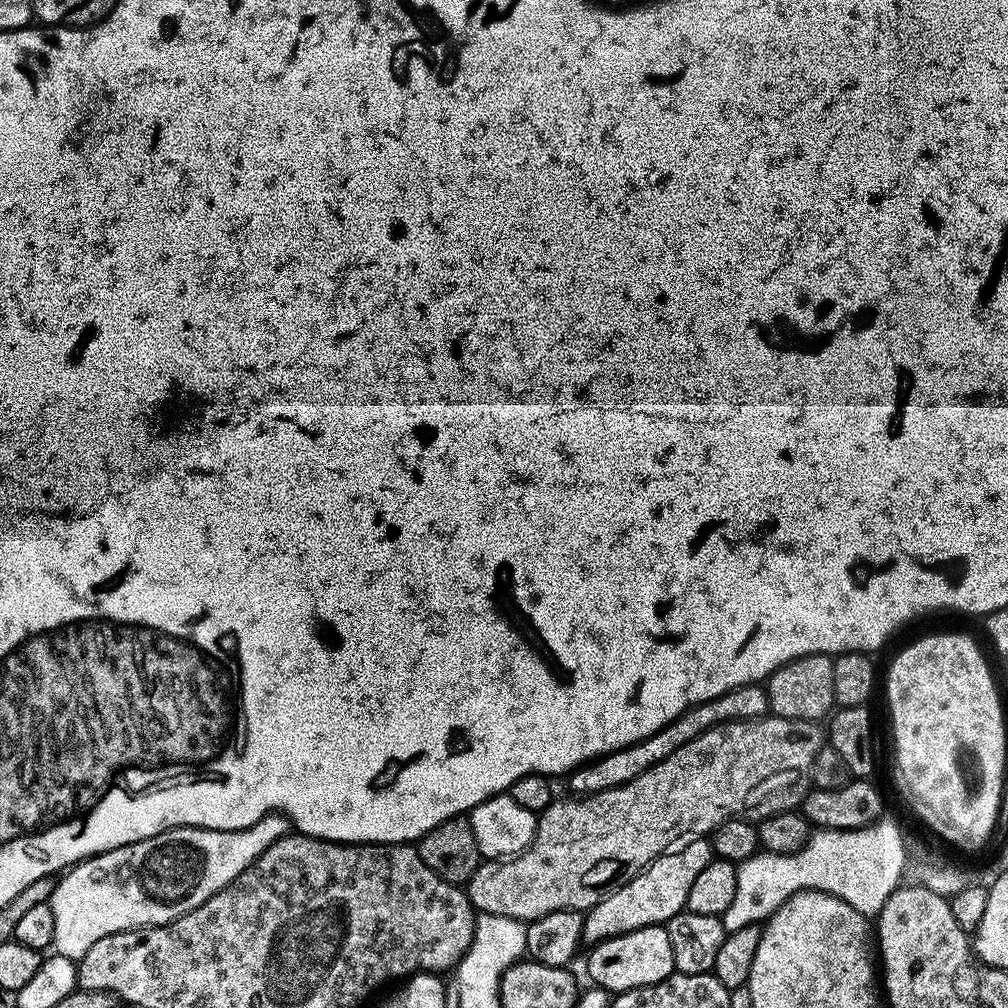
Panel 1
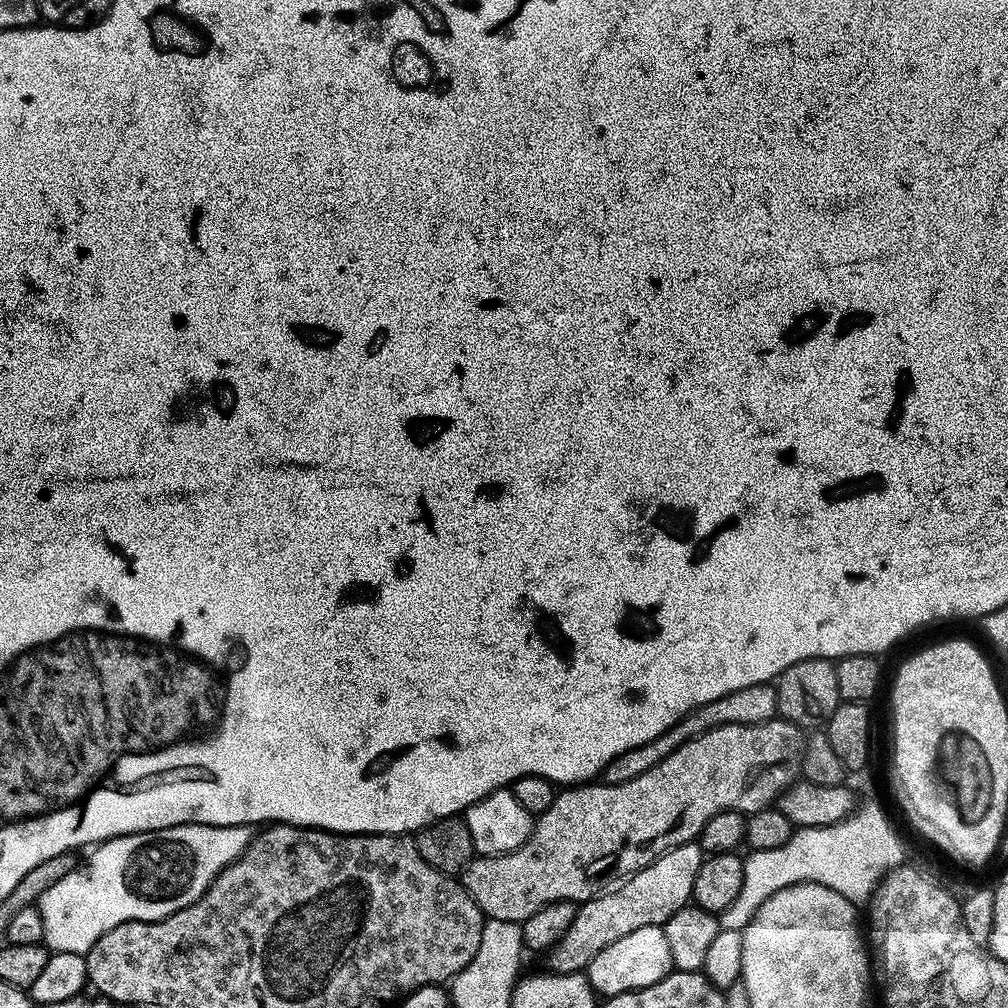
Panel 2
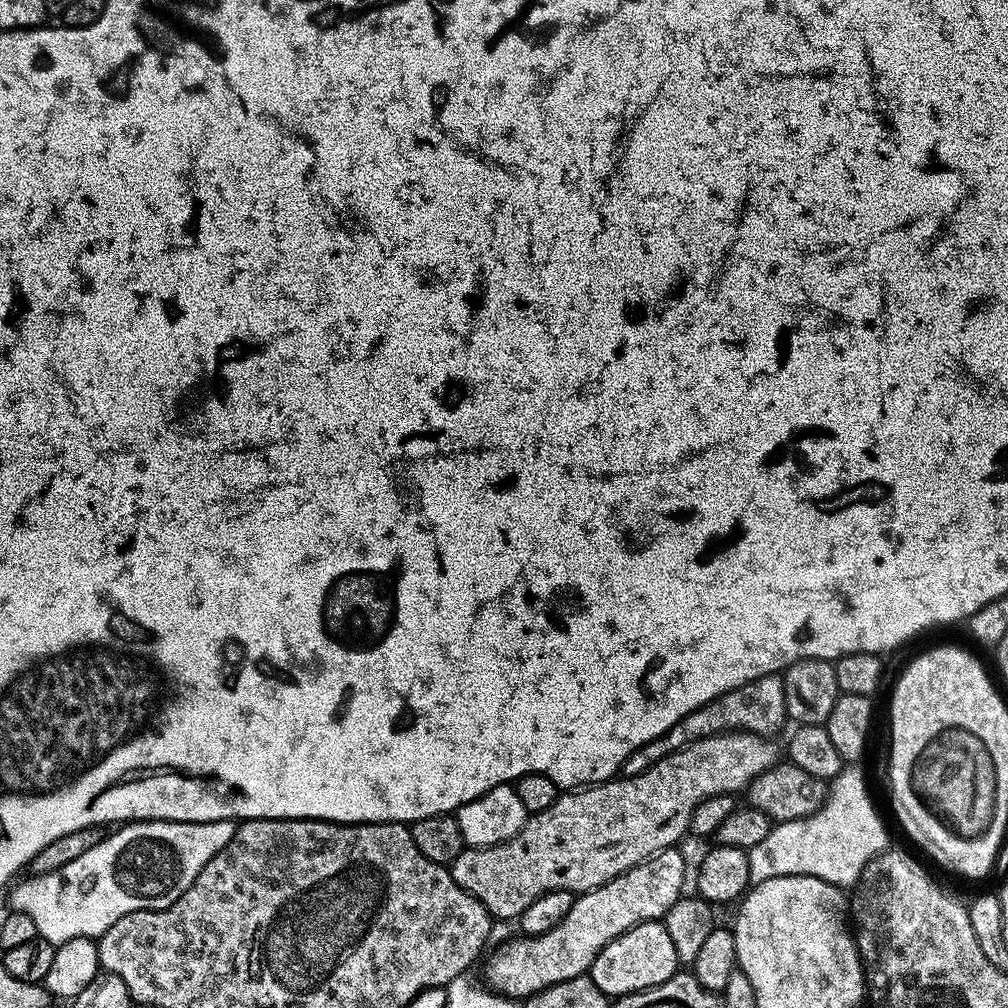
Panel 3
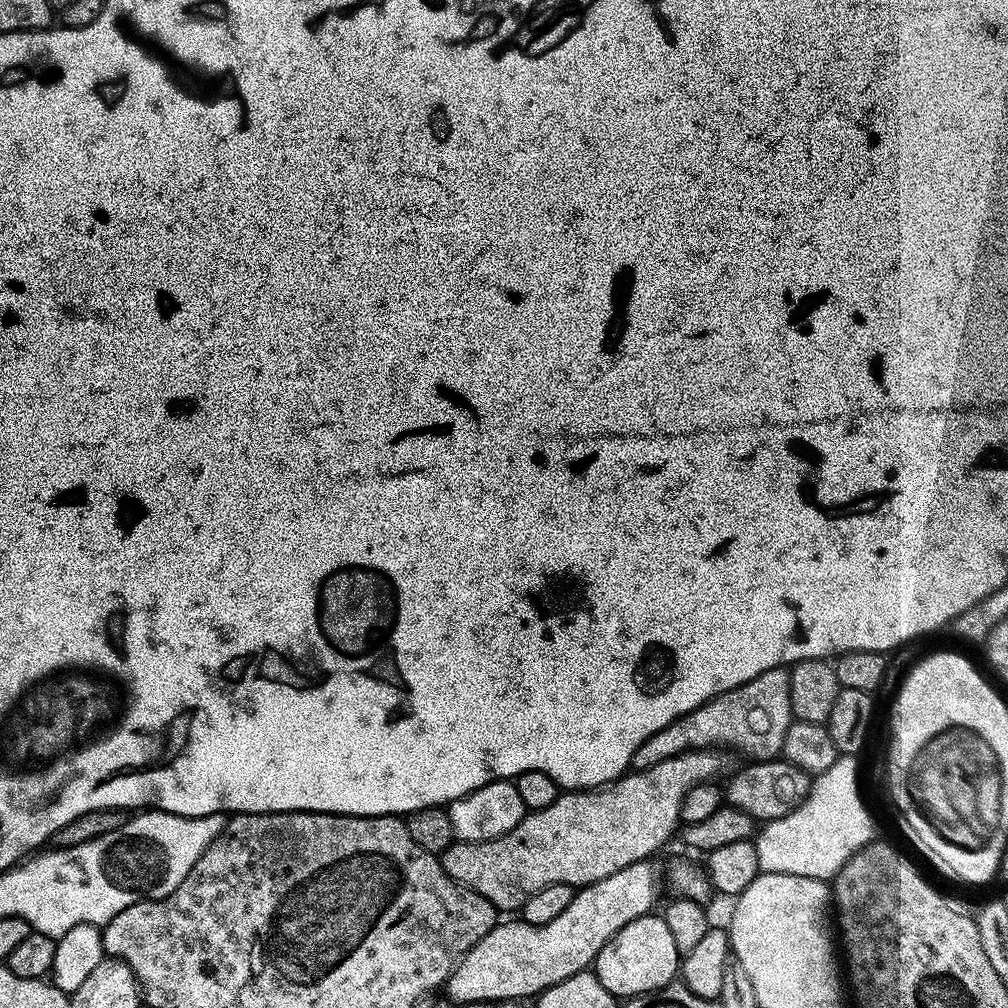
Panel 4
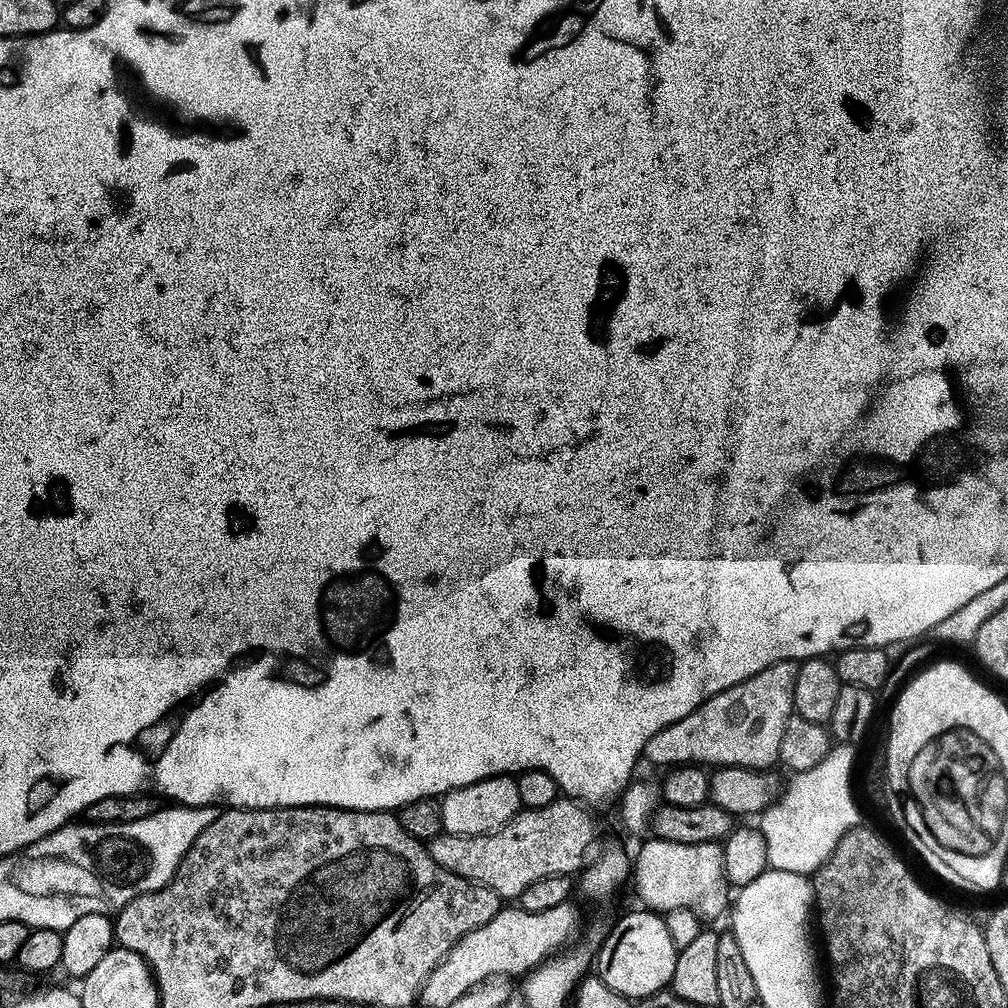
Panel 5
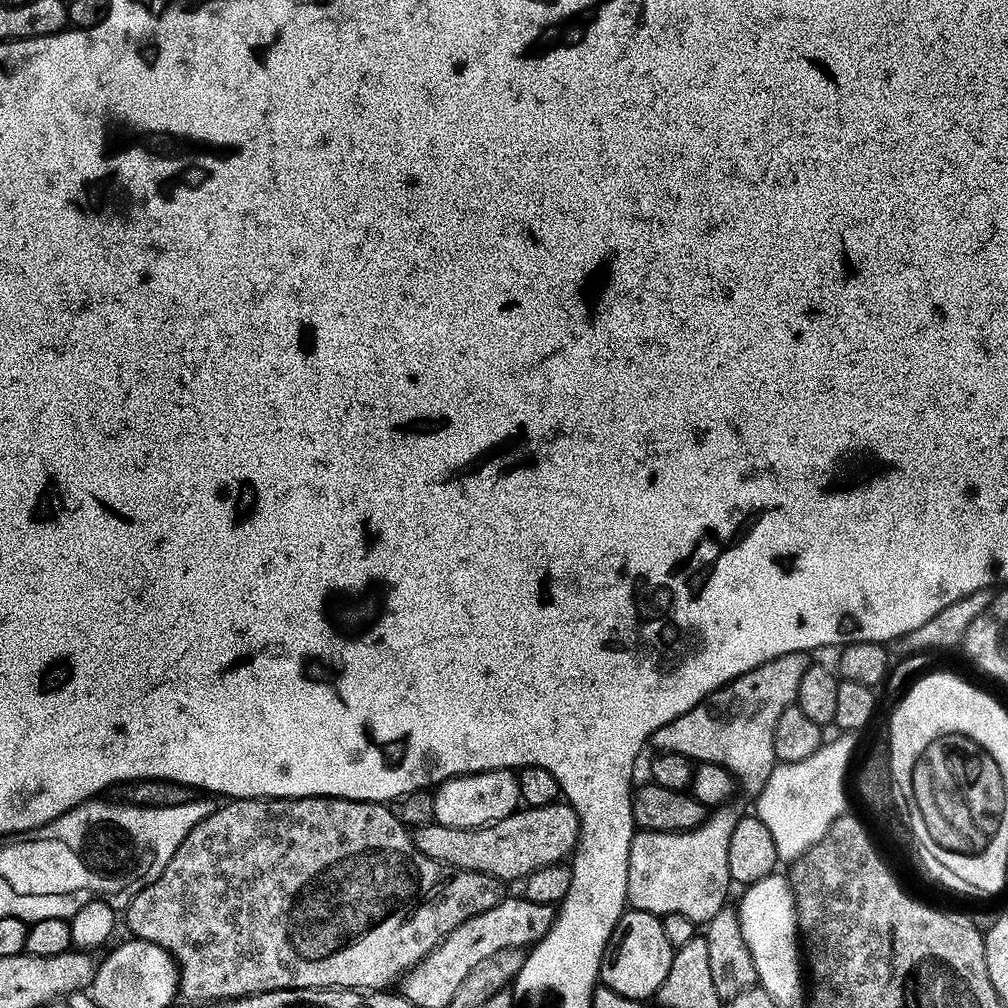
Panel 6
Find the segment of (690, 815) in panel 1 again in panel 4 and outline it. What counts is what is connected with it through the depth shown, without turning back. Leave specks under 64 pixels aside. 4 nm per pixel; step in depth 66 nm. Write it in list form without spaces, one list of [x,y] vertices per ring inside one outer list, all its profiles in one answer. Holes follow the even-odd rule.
[[[695,748],[692,752],[683,752],[674,758],[666,758],[662,762],[658,762],[649,768],[629,771],[620,777],[619,780],[602,788],[595,790],[564,790],[561,791],[558,799],[550,806],[546,806],[546,810],[538,810],[537,812],[525,811],[522,822],[518,822],[518,826],[514,826],[514,830],[510,830],[510,834],[499,836],[497,840],[487,840],[486,842],[478,842],[477,844],[465,844],[463,842],[454,842],[446,851],[439,853],[440,864],[446,870],[446,874],[450,874],[450,878],[454,878],[454,882],[463,884],[464,887],[474,890],[478,894],[482,894],[486,898],[486,902],[490,902],[501,913],[515,913],[526,902],[526,898],[530,898],[530,894],[538,894],[538,890],[542,890],[542,886],[550,886],[554,882],[562,882],[573,886],[583,886],[585,884],[593,884],[602,878],[606,878],[610,874],[614,874],[618,870],[622,870],[626,866],[630,866],[639,860],[646,860],[655,857],[655,852],[671,838],[677,835],[678,829],[681,827],[680,811],[682,810],[682,802],[686,798],[686,794],[696,784],[712,782],[717,779],[716,775],[724,768],[724,760],[719,751],[710,748]]]

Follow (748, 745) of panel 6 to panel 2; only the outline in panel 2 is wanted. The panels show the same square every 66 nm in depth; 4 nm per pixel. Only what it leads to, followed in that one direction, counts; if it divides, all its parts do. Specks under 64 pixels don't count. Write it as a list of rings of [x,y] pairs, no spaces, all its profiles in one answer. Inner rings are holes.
[[[771,683],[755,684],[746,686],[742,690],[734,690],[714,702],[703,704],[701,708],[687,712],[678,723],[670,726],[670,730],[658,734],[658,738],[640,746],[640,752],[626,750],[626,754],[614,758],[614,762],[610,762],[604,767],[603,783],[621,784],[630,782],[630,778],[638,778],[638,774],[646,774],[646,770],[650,770],[650,766],[662,762],[662,758],[674,754],[674,750],[678,750],[678,746],[690,742],[695,736],[700,736],[710,728],[717,728],[723,724],[764,724],[776,715],[776,689]]]

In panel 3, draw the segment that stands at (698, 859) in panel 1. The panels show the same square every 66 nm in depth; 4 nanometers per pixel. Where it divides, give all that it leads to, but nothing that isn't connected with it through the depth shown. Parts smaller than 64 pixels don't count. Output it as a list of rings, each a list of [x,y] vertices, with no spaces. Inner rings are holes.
[[[679,847],[662,850],[618,878],[579,893],[566,918],[562,918],[554,930],[538,936],[520,934],[505,940],[488,960],[488,970],[484,974],[488,979],[484,979],[487,987],[507,997],[533,996],[558,982],[585,975],[601,950],[610,946],[614,938],[626,934],[626,930],[651,920],[663,921],[670,906],[686,892],[684,875],[687,872],[689,875],[690,864],[688,868],[680,851]]]

